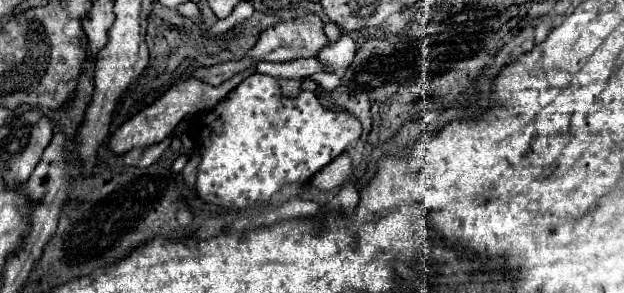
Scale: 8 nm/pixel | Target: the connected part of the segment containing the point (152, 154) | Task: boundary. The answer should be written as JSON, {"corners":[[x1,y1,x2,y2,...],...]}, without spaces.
{"corners":[[169,135,166,139,164,139,160,143,148,147,145,150,142,158,140,159,138,165,141,168,145,168,158,161,158,159,161,157,164,151,169,148,171,141,172,135]]}

